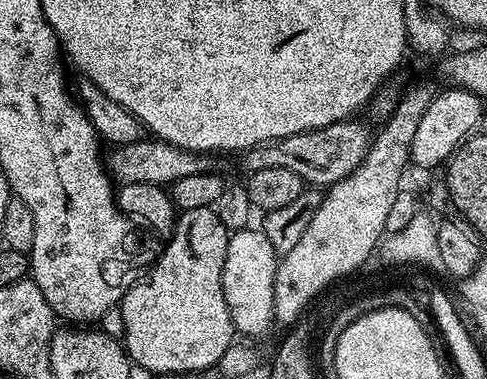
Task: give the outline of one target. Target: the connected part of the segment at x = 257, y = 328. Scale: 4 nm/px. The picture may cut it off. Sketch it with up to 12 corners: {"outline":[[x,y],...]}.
{"outline":[[260,228],[234,230],[223,260],[233,329],[274,325],[279,255]]}

